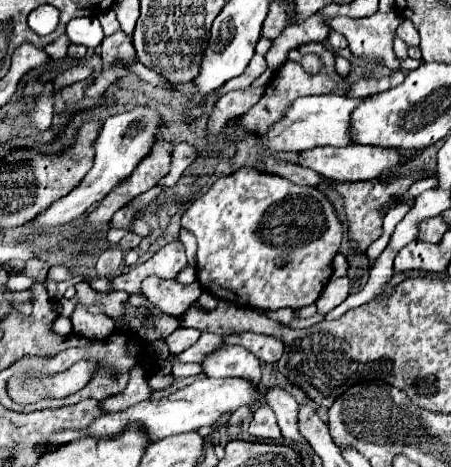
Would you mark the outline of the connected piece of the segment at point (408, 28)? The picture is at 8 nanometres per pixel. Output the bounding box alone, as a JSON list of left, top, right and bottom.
[396,20,420,46]

